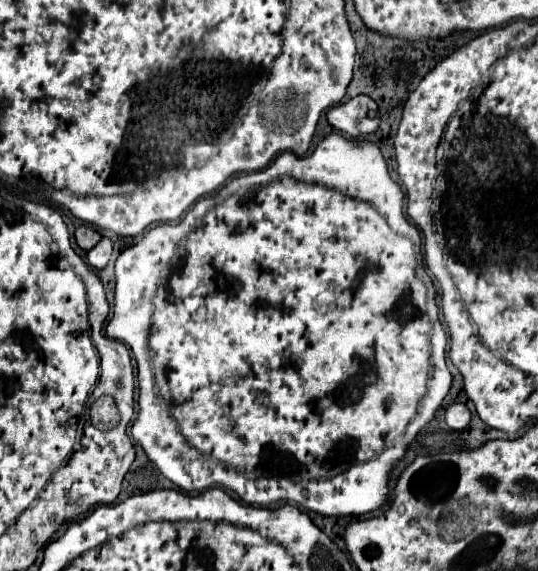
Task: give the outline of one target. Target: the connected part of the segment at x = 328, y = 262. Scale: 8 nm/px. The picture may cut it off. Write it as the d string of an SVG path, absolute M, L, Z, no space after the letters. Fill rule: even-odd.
M329 134L329 136L325 136L325 138L323 138L323 140L321 140L321 142L319 142L319 144L317 144L317 148L315 148L315 150L313 150L313 154L309 154L309 156L295 156L295 154L293 154L293 152L283 152L283 154L279 154L279 156L277 156L277 158L275 158L275 160L273 160L273 162L271 162L271 164L269 164L269 166L267 166L267 168L263 168L263 170L259 170L259 172L253 172L253 174L245 174L245 176L239 176L239 178L233 178L233 180L229 180L229 184L227 184L227 186L225 186L225 188L223 188L223 190L219 190L219 192L217 192L217 194L215 194L215 196L209 196L209 198L203 198L203 200L199 200L199 202L197 202L197 204L195 204L195 206L193 206L193 208L191 208L191 210L189 210L189 212L187 212L187 214L185 214L185 216L183 216L183 218L181 218L181 220L179 220L179 222L175 222L175 224L159 224L159 226L153 226L153 228L151 228L151 230L149 230L149 232L147 232L147 234L143 234L143 238L141 238L141 240L139 240L139 242L137 242L137 244L133 244L133 246L129 246L129 248L127 248L127 250L123 250L123 252L121 252L121 254L119 254L119 258L117 258L117 262L115 262L115 274L117 274L117 286L115 286L115 298L117 298L117 300L115 300L115 308L113 308L113 315L112 315L112 316L113 316L113 317L112 317L112 318L111 318L111 320L109 320L109 322L108 322L108 324L107 324L107 326L106 326L106 329L105 329L105 334L106 334L106 336L109 336L109 338L115 338L115 340L121 340L121 342L125 342L125 344L127 344L127 346L131 346L131 350L133 350L133 354L135 354L135 360L137 360L137 380L139 380L139 400L137 400L137 402L139 402L139 414L137 414L137 420L135 420L135 422L133 422L133 426L131 426L131 436L133 436L133 438L135 438L135 440L137 440L137 444L139 444L139 446L141 446L141 448L143 448L143 450L145 450L145 454L147 454L147 458L149 458L149 460L151 460L151 462L153 462L153 464L155 464L155 466L157 466L157 468L159 468L159 472L161 472L161 474L163 474L163 476L165 476L165 478L167 478L167 480L171 480L171 482L173 482L173 484L175 484L175 486L179 486L179 488L181 488L181 490L185 490L185 492L201 492L201 490L207 490L207 488L213 488L213 486L219 486L219 488L221 488L221 486L223 486L223 488L229 488L229 490L233 490L233 492L235 492L235 494L237 494L237 496L239 496L239 498L241 498L241 500L243 500L243 502L247 502L247 504L253 504L253 506L271 506L271 504L277 504L277 502L289 502L289 504L295 504L295 506L299 506L299 508L305 508L305 510L313 510L313 512L317 512L317 514L323 514L323 516L359 516L359 514L369 514L369 512L375 512L375 510L379 510L379 508L383 508L383 506L385 506L385 504L387 504L387 502L389 502L389 478L391 478L391 470L393 470L393 468L395 468L395 464L397 464L397 462L399 462L399 460L401 460L401 458L403 458L403 456L405 456L405 452L407 452L407 448L409 448L409 446L411 446L411 442L413 442L413 440L415 440L415 438L417 438L417 434L419 434L419 432L421 432L421 430L423 430L423 426L425 426L425 424L427 424L427 422L431 422L431 420L433 420L433 416L435 416L435 412L437 412L437 408L439 408L439 406L441 406L441 402L443 402L443 398L445 398L445 396L447 396L447 394L449 394L449 388L451 388L451 382L453 382L453 376L449 376L449 368L447 368L447 364L445 364L445 344L447 344L447 332L445 332L445 330L443 330L443 326L441 326L441 322L439 322L439 316L437 316L437 302L435 302L435 286L433 286L433 282L431 282L431 278L429 278L429 276L427 276L427 278L425 278L425 276L423 276L423 280L425 280L425 284L427 284L427 286L429 286L429 302L427 302L427 286L425 286L425 284L423 284L423 280L421 280L421 278L417 278L417 272L415 272L415 270L417 270L417 254L415 254L415 246L413 246L413 244L415 244L415 246L419 246L419 244L421 244L421 234L419 234L419 230L417 230L417 228L415 228L415 226L413 226L413 224L409 224L409 222L407 222L407 218L405 218L405 214L403 214L403 192L401 192L401 186L399 186L399 184L397 184L397 182L393 182L393 180L391 180L391 176L389 176L389 170L387 170L387 162L385 162L385 158L383 158L383 154L381 154L381 150L379 150L379 146L377 146L377 144L375 144L375 142L371 142L371 140L353 140L353 138L343 138L343 136L341 136L341 134ZM241 188L247 188L247 190L253 190L253 188L259 188L259 190L257 190L257 192L255 192L255 194L251 194L251 196L247 196L247 194L233 194L233 196L229 196L229 198L227 198L227 194L231 194L231 192L237 192L237 190L241 190ZM199 216L203 216L203 222L201 222L201 234L195 234L195 230L191 230L191 228L193 228L193 226L195 226L195 220L197 220L197 218L199 218ZM173 256L175 256L175 260L173 260L173 272L171 272L171 274L169 274L169 276L167 276L167 280L165 280L165 294L163 294L163 298L155 298L155 300L153 300L153 296L155 296L155 288L157 288L157 282L159 282L159 272L163 272L163 270L165 270L165 266L167 266L167 260L171 260L171 258L173 258ZM149 326L151 326L151 330L149 330L149 350L151 350L151 354L149 354L149 352L147 352L147 328L149 328ZM389 434L391 434L391 438L397 438L397 436L401 436L401 434L403 434L403 436L401 436L401 438L397 438L397 442L395 442L395 444L393 444L393 446L391 446L391 448L387 448L387 450L383 450L383 448L385 448L385 438L387 438L387 436L389 436ZM195 448L199 448L199 452L203 452L203 454L205 454L205 456L211 456L211 458L215 458L215 460L219 460L219 462L221 462L221 464L223 464L223 466L227 466L227 468L235 468L235 470L225 470L225 468L221 468L221 464L219 464L219 462L215 462L215 460L211 460L211 458L205 458L205 456L203 456L203 454L199 454L199 452L197 452L197 450L195 450ZM241 472L245 472L245 474L253 474L253 476L287 476L287 478L303 478L303 480L297 480L297 482L295 482L295 480L275 480L275 478L255 478L255 480L247 480L247 478L245 478L245 476L243 476L243 474L241 474Z

